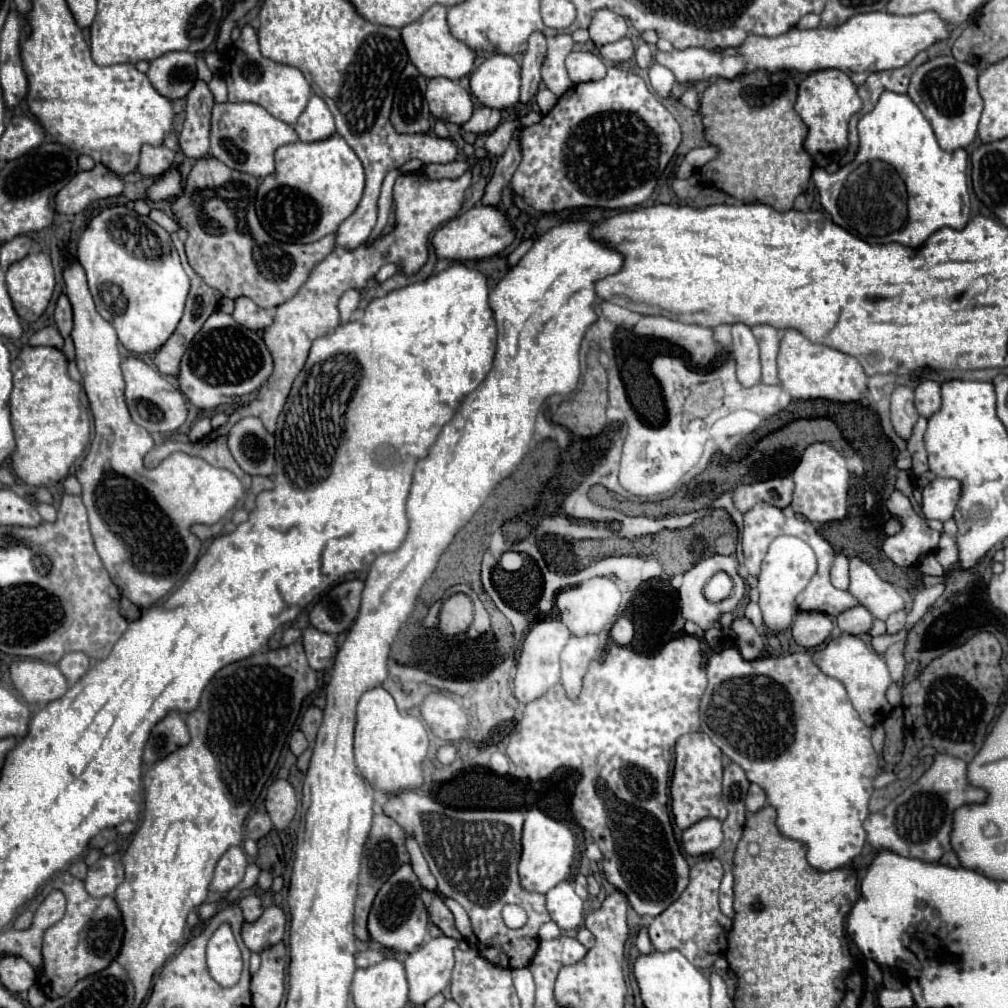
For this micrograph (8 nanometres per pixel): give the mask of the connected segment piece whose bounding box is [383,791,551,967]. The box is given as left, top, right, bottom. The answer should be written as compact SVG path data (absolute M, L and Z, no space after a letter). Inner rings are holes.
M401 791L387 795L387 801L383 803L383 813L393 817L405 833L413 833L415 839L421 845L421 851L429 863L431 873L435 875L439 883L439 891L447 897L453 897L463 905L463 909L469 913L473 931L479 939L479 951L485 959L493 961L501 967L525 967L531 957L537 951L539 937L537 931L543 923L547 923L551 917L545 907L545 895L529 893L521 889L519 875L517 875L517 863L521 857L521 827L523 827L523 813L521 811L459 811L459 809L445 809L429 795L421 795L417 791ZM507 903L515 903L525 909L529 921L523 929L509 929L501 919L501 909Z

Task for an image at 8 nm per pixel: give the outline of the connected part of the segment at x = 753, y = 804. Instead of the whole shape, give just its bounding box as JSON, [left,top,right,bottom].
[745,785,767,813]

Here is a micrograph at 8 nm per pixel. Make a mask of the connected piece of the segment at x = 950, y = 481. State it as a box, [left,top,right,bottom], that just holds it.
[923,477,961,521]

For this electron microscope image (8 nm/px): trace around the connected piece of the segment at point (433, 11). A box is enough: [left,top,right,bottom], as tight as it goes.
[401,5,475,79]

